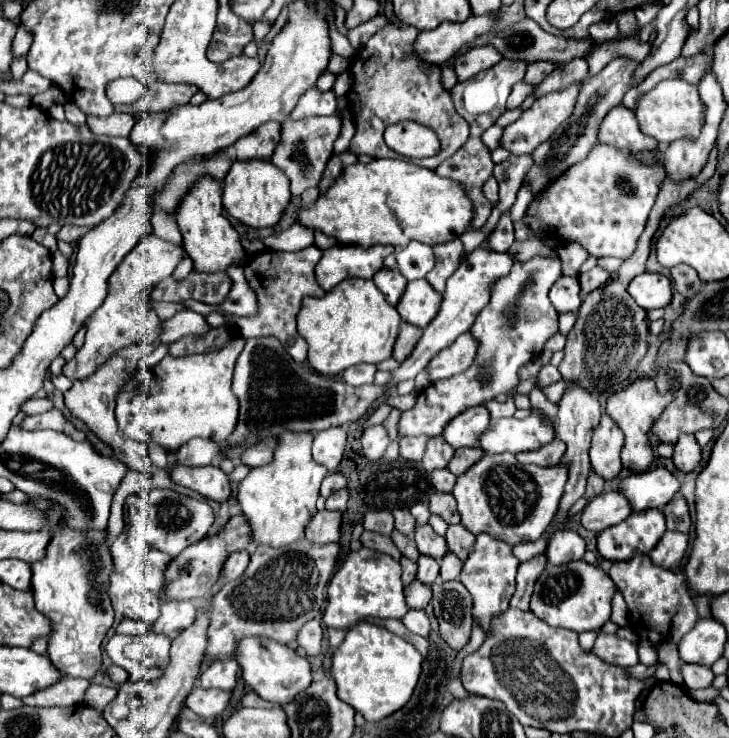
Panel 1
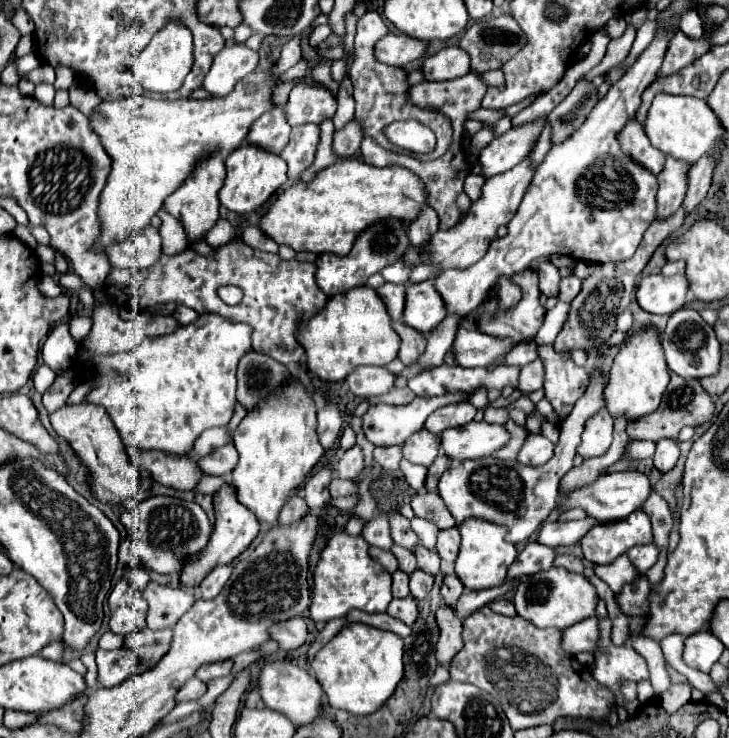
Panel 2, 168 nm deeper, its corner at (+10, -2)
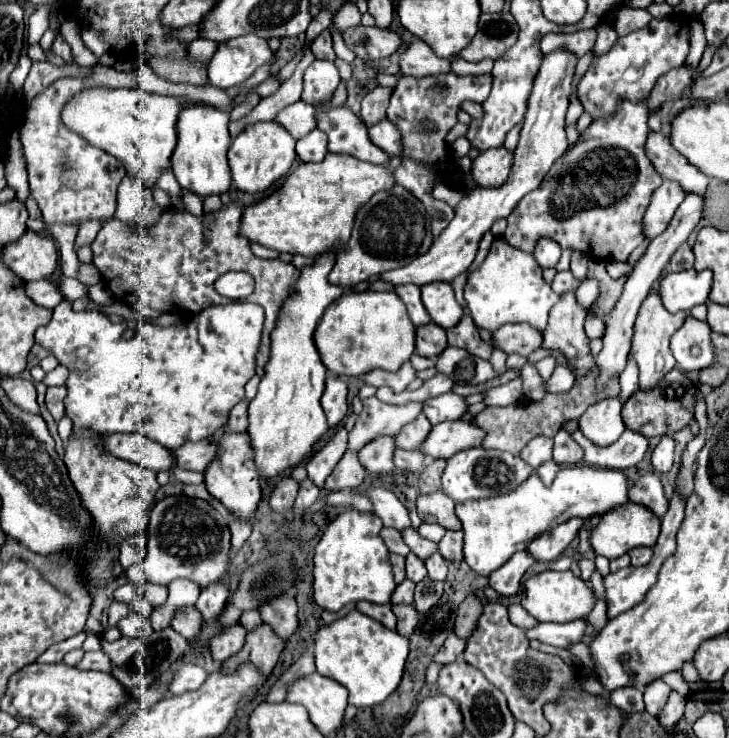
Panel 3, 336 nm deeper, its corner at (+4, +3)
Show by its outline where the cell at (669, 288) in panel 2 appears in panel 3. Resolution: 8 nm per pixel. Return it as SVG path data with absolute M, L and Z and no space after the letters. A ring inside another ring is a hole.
M680 271L668 273L660 281L662 303L668 311L690 311L694 305L702 305L708 299L712 287L712 271Z

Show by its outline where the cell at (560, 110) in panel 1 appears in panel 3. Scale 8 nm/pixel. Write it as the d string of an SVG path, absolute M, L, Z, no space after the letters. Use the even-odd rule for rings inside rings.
M504 147L482 151L472 161L472 181L484 189L500 187L504 179L508 179L510 169L512 169L512 153L506 151Z

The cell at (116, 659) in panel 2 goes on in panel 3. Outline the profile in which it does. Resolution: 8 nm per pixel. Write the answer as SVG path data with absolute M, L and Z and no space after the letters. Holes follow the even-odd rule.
M90 651L90 653L84 653L84 657L76 663L76 669L82 669L82 671L94 669L94 671L110 673L110 663L102 651Z

